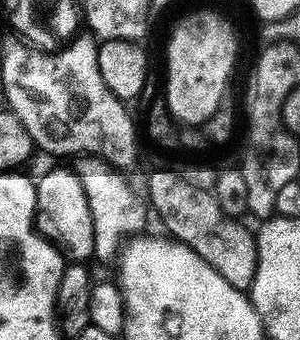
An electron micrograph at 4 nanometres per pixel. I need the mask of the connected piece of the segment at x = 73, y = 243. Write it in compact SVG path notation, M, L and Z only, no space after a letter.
M73 168L50 169L42 178L37 178L34 190L38 200L36 210L38 232L67 254L70 252L75 262L89 262L94 257L92 207L88 207L88 195L84 195L84 183L80 183L77 172Z

